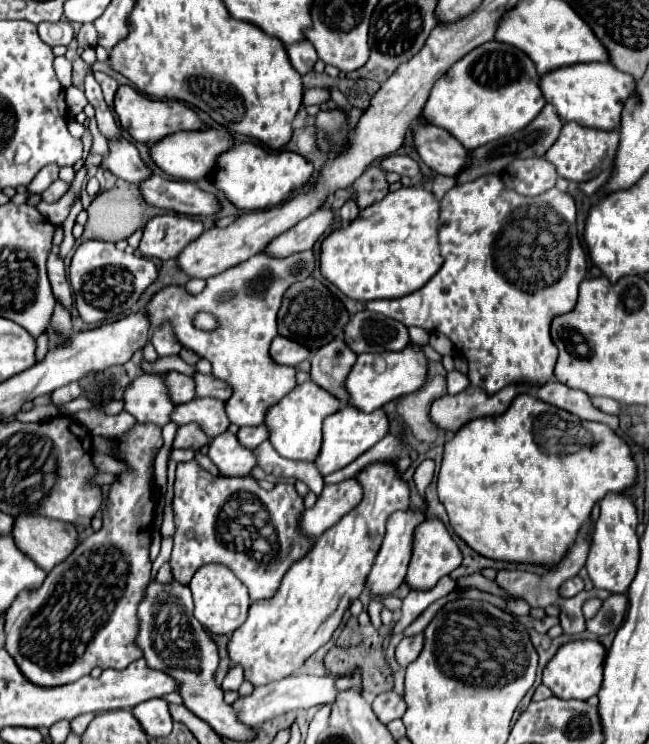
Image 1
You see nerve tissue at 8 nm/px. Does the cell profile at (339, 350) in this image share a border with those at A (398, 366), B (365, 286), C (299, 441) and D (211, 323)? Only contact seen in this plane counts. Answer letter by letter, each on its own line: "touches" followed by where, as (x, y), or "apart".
A: touches (346, 379)
B: apart
C: touches (326, 390)
D: apart

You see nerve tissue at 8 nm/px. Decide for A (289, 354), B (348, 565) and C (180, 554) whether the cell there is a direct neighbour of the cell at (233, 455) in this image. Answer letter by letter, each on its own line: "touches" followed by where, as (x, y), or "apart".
A: apart
B: apart
C: touches (237, 475)

